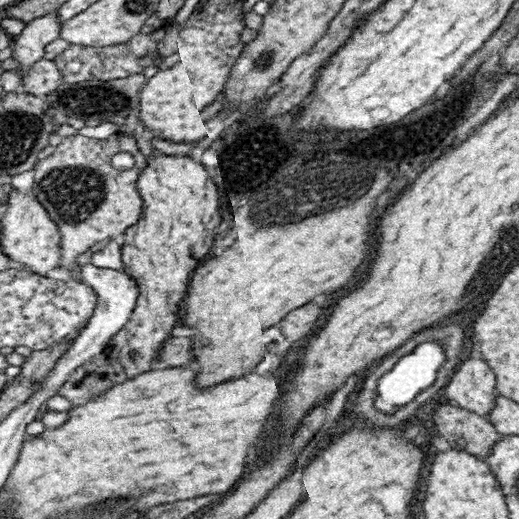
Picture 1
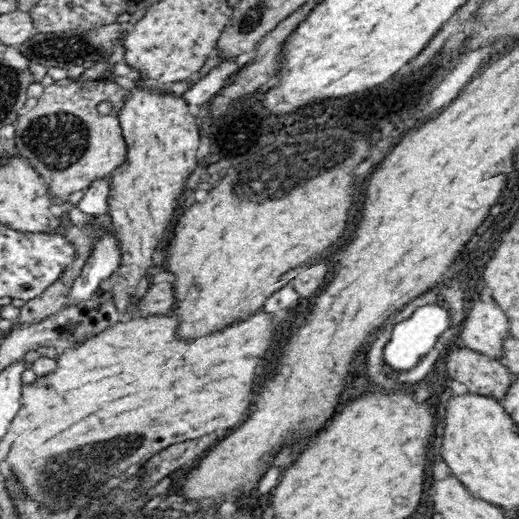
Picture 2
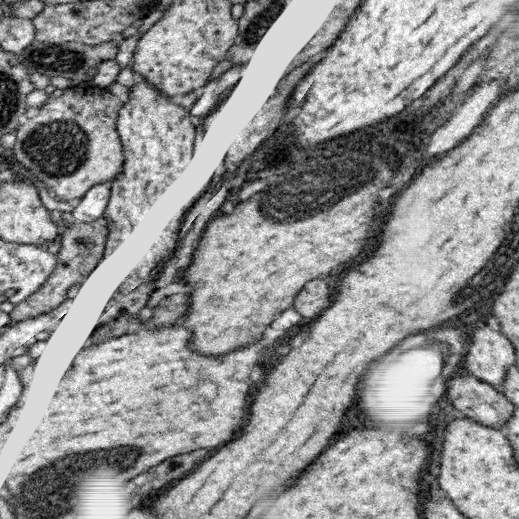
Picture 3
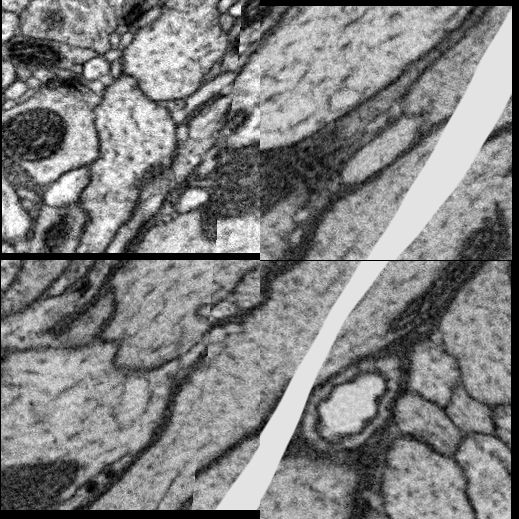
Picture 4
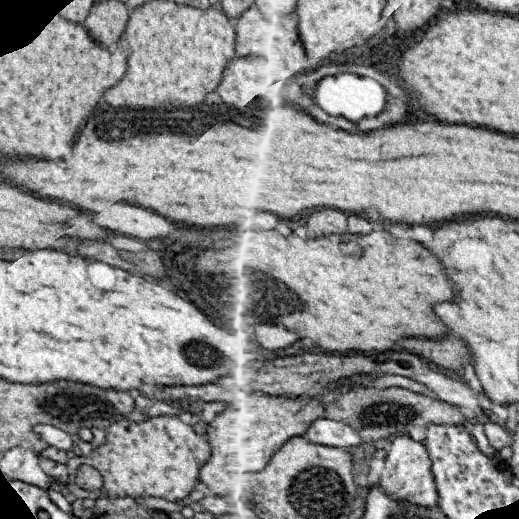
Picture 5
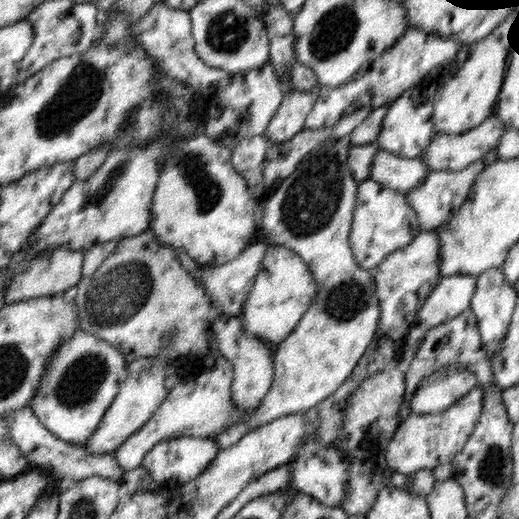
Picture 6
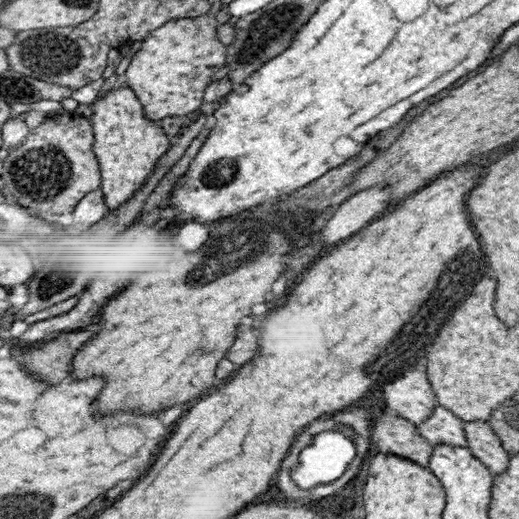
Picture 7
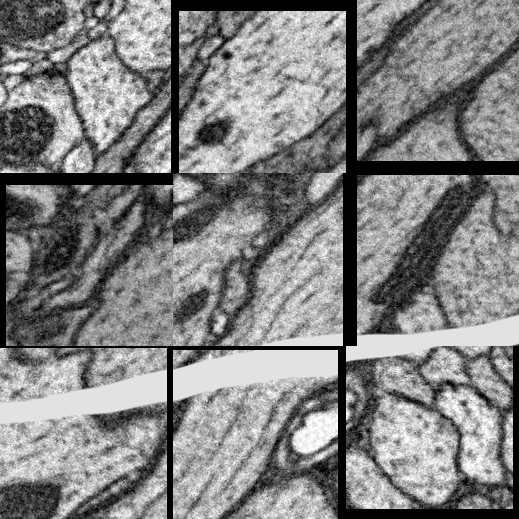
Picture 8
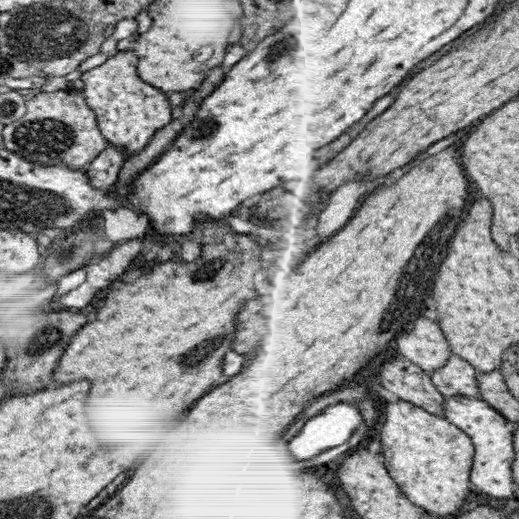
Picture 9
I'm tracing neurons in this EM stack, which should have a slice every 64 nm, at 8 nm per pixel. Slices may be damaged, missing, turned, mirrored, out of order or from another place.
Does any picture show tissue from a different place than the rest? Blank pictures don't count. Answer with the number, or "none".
6

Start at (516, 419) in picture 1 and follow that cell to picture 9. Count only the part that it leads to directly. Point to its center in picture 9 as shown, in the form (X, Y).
(457, 378)

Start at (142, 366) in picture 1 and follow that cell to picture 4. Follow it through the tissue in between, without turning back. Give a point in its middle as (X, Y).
(136, 131)

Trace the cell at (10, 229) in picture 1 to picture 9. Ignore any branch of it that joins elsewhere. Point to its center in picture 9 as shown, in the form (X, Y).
(8, 250)

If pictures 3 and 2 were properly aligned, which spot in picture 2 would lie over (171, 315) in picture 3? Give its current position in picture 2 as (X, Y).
(146, 308)

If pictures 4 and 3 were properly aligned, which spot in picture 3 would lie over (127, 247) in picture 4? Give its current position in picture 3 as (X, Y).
(186, 244)

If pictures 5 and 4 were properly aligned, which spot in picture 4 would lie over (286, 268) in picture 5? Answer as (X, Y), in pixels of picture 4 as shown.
(236, 234)

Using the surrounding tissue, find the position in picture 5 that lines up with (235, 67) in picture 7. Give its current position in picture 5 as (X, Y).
(114, 410)

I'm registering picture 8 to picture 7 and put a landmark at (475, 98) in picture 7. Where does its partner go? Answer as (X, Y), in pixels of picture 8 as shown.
(464, 7)

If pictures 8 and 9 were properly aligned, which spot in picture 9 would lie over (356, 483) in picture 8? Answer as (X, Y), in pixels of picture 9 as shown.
(368, 494)

